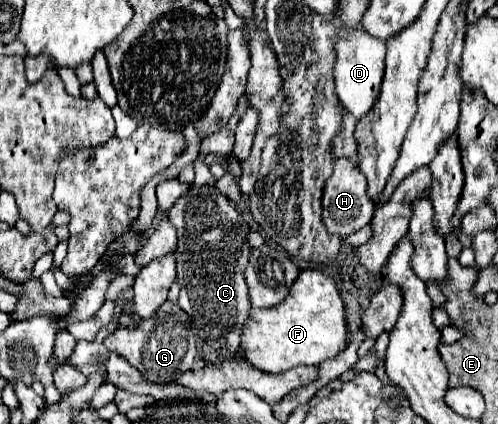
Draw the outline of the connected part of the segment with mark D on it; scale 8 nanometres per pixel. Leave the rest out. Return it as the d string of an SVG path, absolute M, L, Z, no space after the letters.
M362 27L354 29L344 29L342 41L336 47L338 51L338 61L334 69L334 79L336 79L336 93L340 103L348 113L352 113L356 119L360 119L364 113L368 113L380 95L380 85L384 77L384 55L386 55L386 45L384 41L368 35L362 31Z

